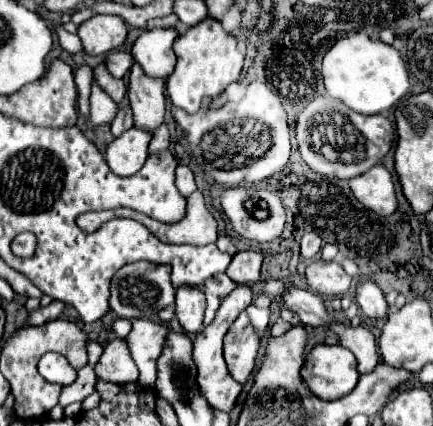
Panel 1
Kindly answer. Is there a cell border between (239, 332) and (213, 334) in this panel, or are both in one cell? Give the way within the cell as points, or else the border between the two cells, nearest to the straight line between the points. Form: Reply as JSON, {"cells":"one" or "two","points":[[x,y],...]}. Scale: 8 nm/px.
{"cells":"two","points":[[243,385],[233,380],[233,377],[229,374],[223,354],[223,342],[231,324],[241,312],[246,311]]}

